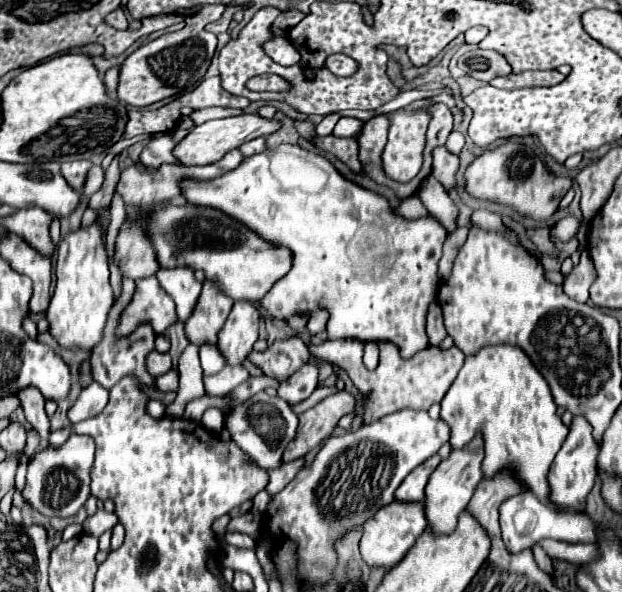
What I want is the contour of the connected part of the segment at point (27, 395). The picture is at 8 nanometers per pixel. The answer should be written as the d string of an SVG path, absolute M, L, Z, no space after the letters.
M22 390L22 394L18 394L26 420L38 430L42 440L48 440L50 436L50 418L44 412L44 398L42 394L38 394L38 390Z

